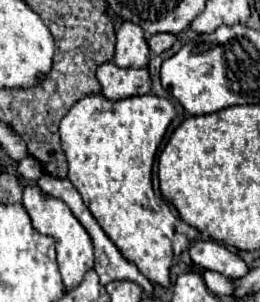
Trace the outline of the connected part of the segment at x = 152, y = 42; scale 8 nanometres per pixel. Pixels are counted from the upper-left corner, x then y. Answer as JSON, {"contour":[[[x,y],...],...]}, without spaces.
{"contour":[[[164,32],[164,34],[154,34],[154,36],[148,40],[148,46],[150,46],[150,50],[152,50],[154,54],[162,54],[162,52],[168,50],[174,42],[176,42],[176,36]]]}

